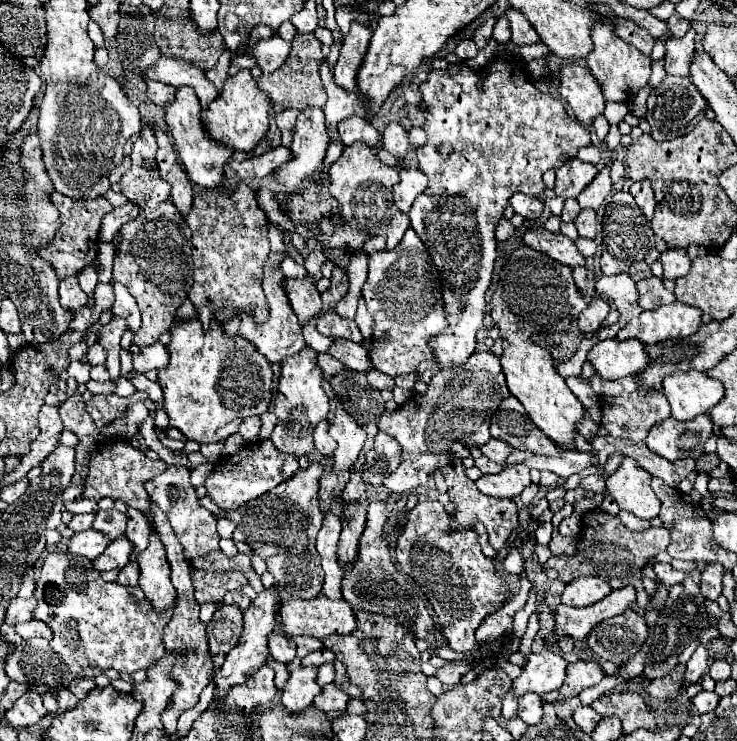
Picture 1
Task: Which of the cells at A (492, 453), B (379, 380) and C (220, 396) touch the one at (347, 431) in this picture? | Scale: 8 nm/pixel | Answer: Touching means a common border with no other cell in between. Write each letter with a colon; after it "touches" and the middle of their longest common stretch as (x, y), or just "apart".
A: apart
B: apart
C: apart

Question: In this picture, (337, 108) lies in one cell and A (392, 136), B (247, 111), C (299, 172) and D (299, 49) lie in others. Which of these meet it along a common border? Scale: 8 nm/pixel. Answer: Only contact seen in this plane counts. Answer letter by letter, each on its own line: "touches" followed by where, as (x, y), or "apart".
A: apart
B: apart
C: touches (325, 123)
D: touches (322, 82)

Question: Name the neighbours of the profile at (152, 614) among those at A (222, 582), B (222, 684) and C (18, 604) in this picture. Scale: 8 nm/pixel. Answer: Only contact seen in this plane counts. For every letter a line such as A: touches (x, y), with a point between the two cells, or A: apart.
A: apart
B: apart
C: touches (36, 606)

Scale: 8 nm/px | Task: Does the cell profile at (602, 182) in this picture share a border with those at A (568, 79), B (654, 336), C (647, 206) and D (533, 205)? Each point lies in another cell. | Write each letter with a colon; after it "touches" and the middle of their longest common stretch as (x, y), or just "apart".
A: apart
B: apart
C: apart
D: apart

